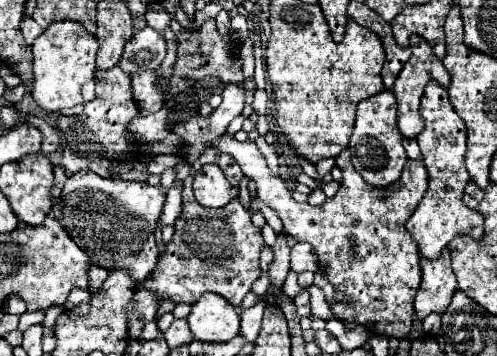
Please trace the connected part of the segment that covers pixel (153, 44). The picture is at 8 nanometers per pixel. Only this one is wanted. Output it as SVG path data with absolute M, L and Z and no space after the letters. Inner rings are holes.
M145 27L141 31L135 31L133 37L127 41L119 67L127 73L139 69L155 71L163 63L165 53L165 37L159 31Z

